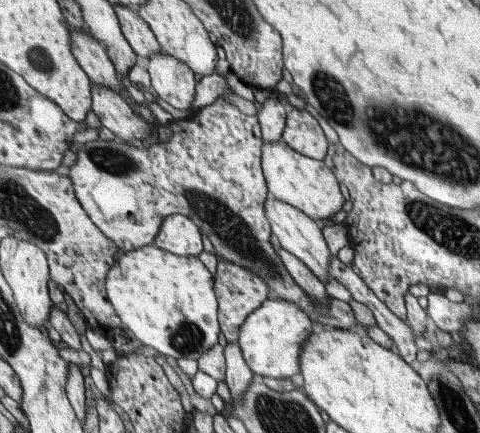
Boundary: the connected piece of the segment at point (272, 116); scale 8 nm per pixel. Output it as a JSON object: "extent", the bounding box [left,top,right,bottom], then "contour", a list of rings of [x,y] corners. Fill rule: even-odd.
{"extent":[258,97,288,142],"contour":[[[276,97],[267,98],[260,105],[258,116],[263,128],[263,140],[265,142],[277,142],[283,138],[288,113],[288,107]]]}

